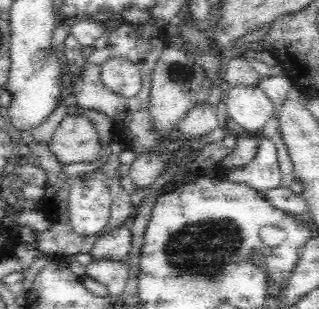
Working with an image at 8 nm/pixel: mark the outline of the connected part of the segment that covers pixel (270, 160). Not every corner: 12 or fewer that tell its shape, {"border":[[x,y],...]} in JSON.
{"border":[[261,137],[251,163],[225,179],[264,192],[281,185],[277,148]]}

